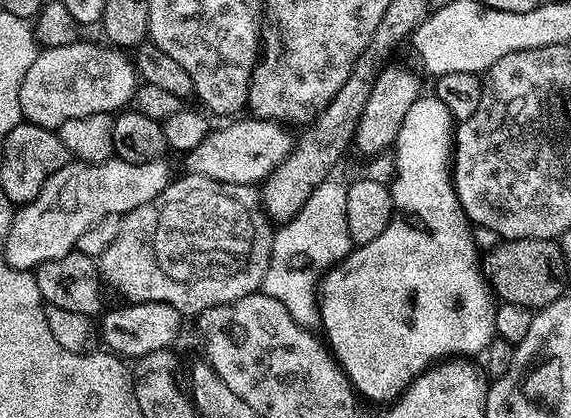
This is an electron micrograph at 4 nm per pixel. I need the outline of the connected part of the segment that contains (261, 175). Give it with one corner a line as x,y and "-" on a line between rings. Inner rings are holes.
242,116
230,120
223,130
211,129
210,135
196,148
185,155
189,173
208,176
228,184
254,186
265,182
270,173
290,154
295,139
290,138
289,129
277,122
266,122
262,118
-
239,121
239,122
238,122

